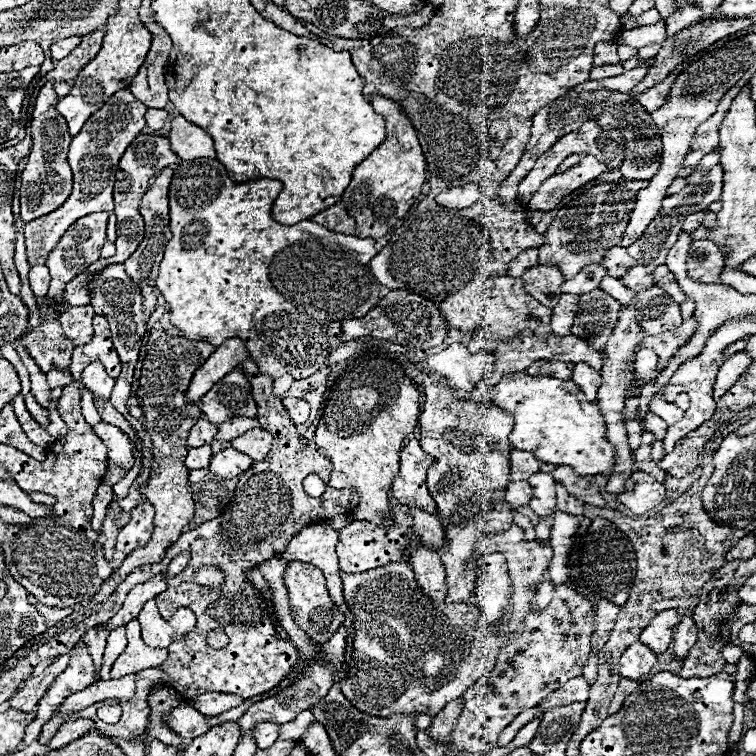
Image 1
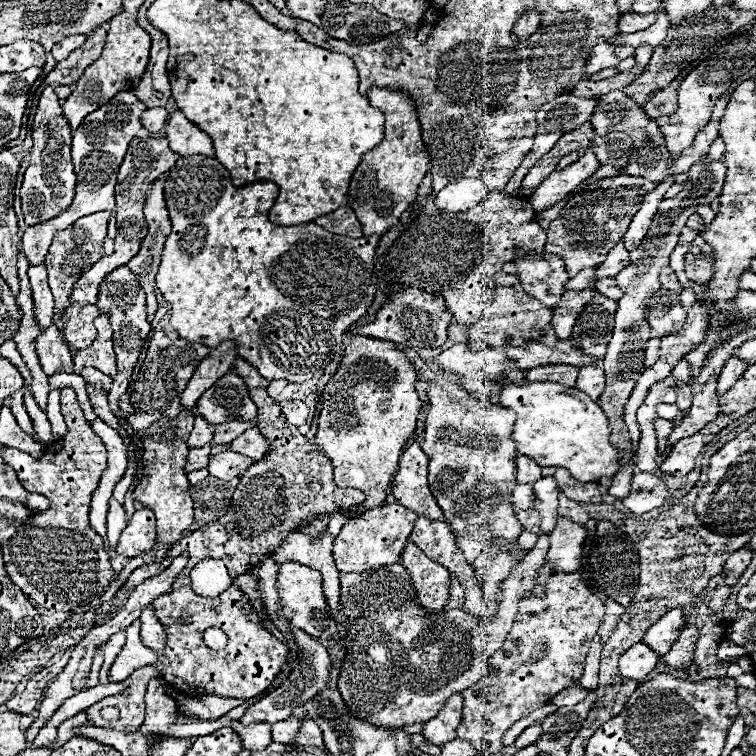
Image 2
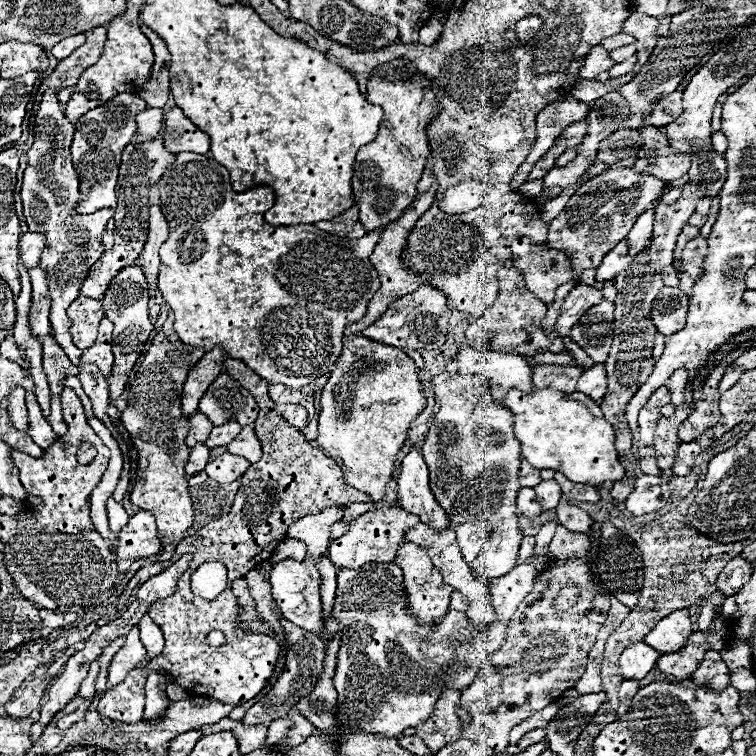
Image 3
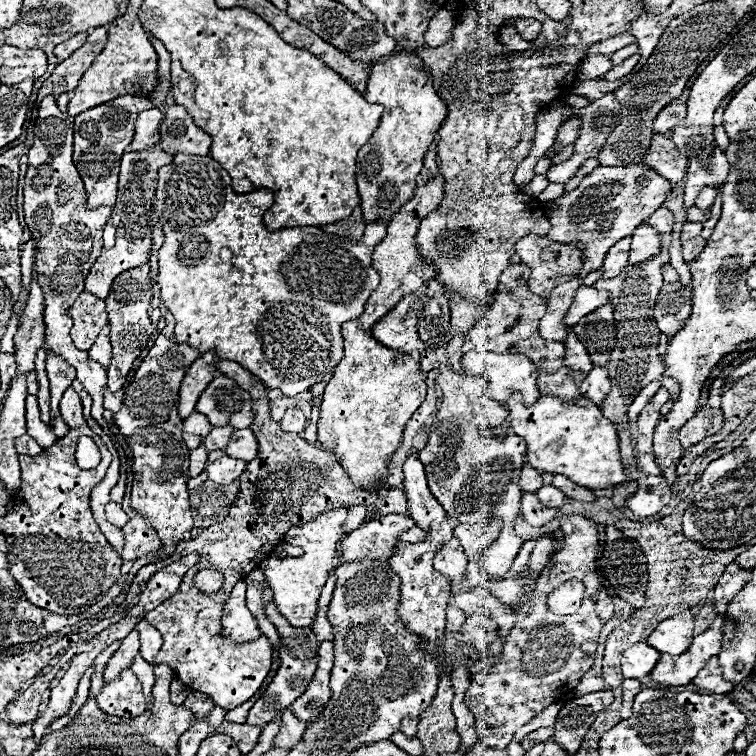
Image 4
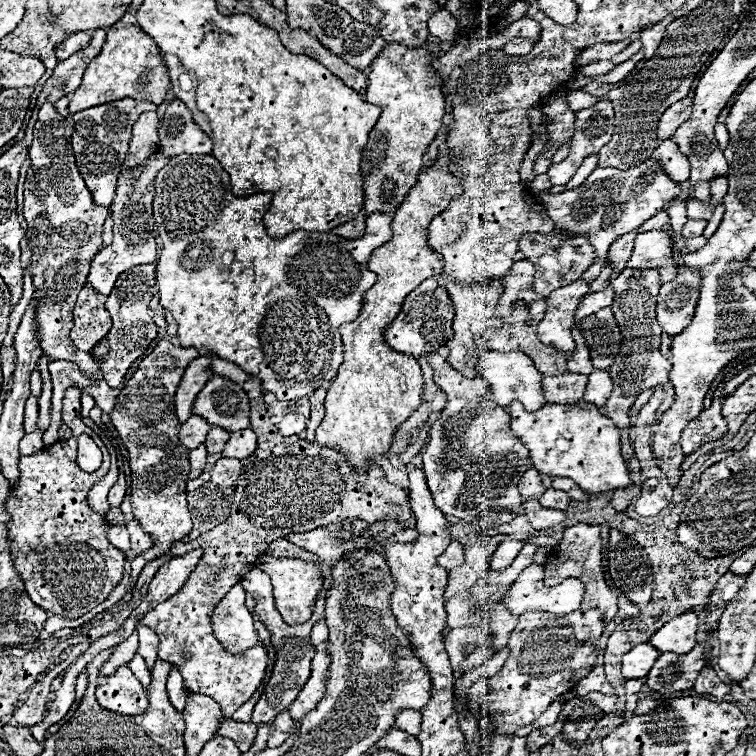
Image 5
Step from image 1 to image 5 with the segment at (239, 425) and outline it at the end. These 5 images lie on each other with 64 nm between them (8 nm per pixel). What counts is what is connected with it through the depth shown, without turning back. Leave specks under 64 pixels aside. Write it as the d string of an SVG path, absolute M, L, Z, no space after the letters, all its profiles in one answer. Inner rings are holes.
M212 426L210 432L208 432L208 436L206 436L204 446L206 446L206 450L208 450L210 454L214 454L214 452L222 452L224 444L228 442L228 438L230 438L230 432L228 432L228 430L218 428L218 426Z

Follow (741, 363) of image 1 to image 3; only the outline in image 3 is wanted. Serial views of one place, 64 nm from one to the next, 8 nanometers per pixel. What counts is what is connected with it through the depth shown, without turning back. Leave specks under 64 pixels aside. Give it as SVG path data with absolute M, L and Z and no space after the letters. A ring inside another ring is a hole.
M730 364L728 368L726 368L726 372L724 372L724 376L722 376L722 380L720 380L720 392L726 392L726 390L730 390L736 382L738 382L738 378L742 376L742 370L738 368L738 366L734 366L734 364Z

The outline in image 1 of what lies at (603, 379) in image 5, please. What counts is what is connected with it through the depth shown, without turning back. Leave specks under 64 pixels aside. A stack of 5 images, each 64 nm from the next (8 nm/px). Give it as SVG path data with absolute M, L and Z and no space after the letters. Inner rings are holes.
M578 362L574 366L574 372L572 372L572 380L576 382L576 386L586 394L588 400L596 400L596 392L602 384L602 378L600 378L600 372L592 370L588 364L584 362Z

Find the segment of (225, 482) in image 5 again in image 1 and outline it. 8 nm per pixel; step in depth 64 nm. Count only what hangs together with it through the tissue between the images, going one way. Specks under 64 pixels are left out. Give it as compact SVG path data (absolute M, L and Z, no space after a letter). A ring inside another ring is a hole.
M224 448L212 456L210 472L216 476L222 476L222 478L234 478L234 476L242 474L244 470L248 470L252 464L254 464L254 460L248 454L232 450L232 448Z

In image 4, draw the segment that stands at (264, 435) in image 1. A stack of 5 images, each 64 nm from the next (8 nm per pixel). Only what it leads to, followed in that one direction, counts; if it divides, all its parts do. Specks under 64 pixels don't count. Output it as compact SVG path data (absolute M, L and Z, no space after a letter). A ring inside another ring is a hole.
M250 428L236 430L232 434L232 442L226 446L226 454L232 458L240 458L246 462L252 462L258 458L258 442Z

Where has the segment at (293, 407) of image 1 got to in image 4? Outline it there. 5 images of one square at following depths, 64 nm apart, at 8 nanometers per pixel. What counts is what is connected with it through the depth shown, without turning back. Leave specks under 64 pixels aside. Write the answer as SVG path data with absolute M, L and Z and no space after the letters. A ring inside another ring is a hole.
M288 408L286 410L286 414L284 414L284 418L282 418L282 428L286 430L286 432L296 432L296 434L300 434L302 430L304 430L304 426L306 426L306 416L304 416L304 412L302 410L298 410L298 408Z

